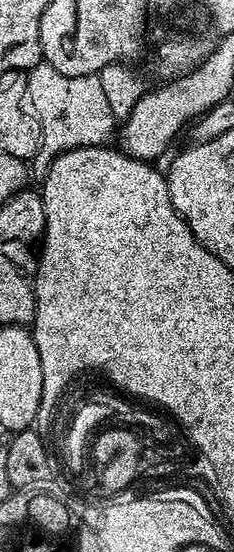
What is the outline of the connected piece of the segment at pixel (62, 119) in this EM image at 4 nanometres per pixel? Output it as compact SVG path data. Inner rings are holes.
M42 60L33 69L28 71L29 102L37 115L41 128L41 145L31 161L31 174L34 179L43 180L53 160L69 149L100 147L108 143L109 137L114 137L115 119L111 112L108 99L101 86L98 75L69 76L59 74L50 63Z

